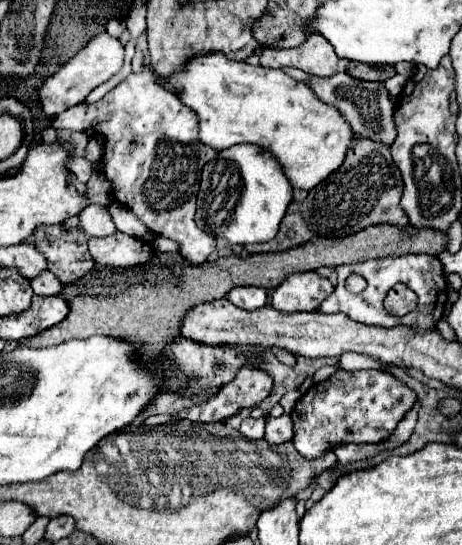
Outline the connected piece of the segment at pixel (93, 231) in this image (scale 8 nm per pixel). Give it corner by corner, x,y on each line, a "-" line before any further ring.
87,205
85,211
79,215
81,227
89,237
107,237
117,231
111,213
107,207
101,205

